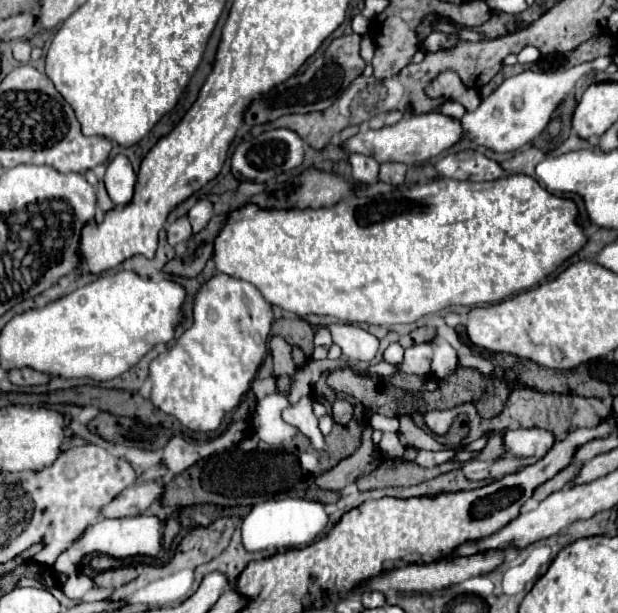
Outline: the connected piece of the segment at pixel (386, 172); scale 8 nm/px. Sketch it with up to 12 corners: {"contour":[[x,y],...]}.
{"contour":[[383,163],[379,179],[389,185],[403,185],[407,167]]}

